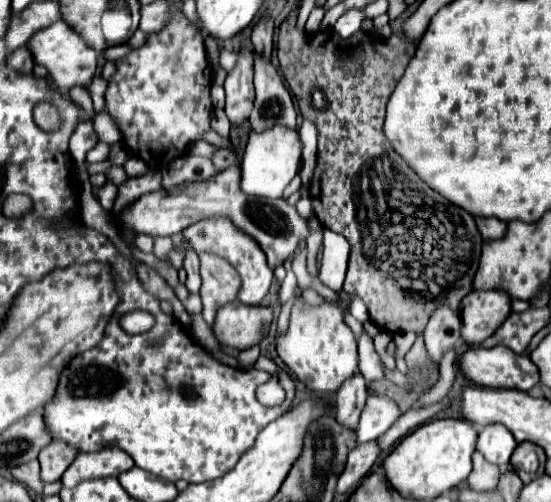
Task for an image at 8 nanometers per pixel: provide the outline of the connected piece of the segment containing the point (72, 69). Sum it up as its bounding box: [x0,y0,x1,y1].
[26,20,98,92]

